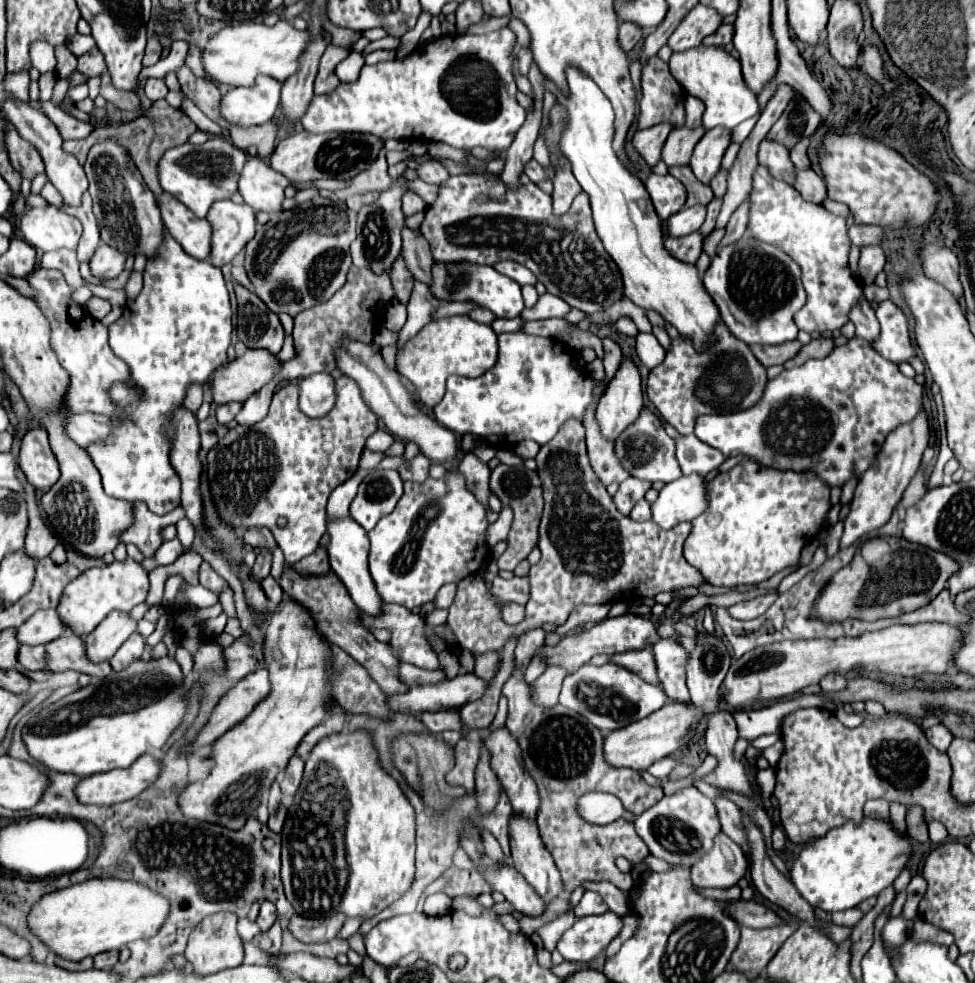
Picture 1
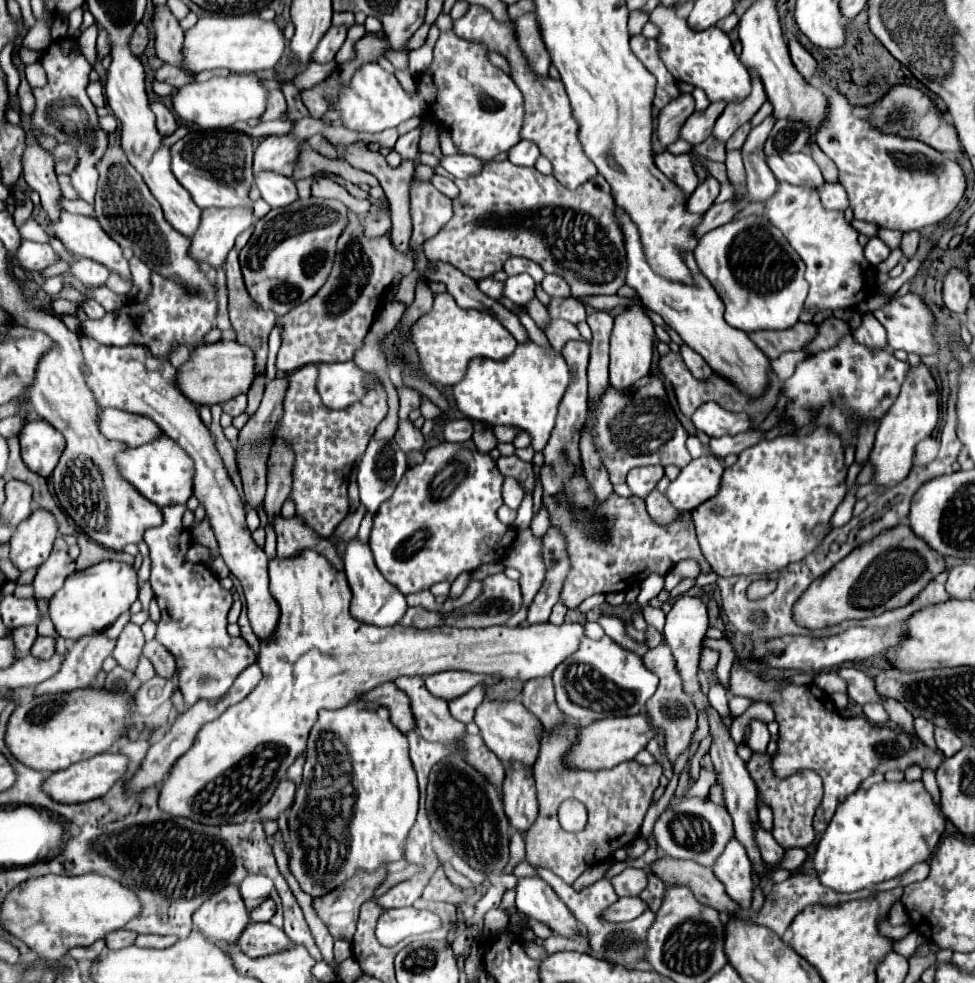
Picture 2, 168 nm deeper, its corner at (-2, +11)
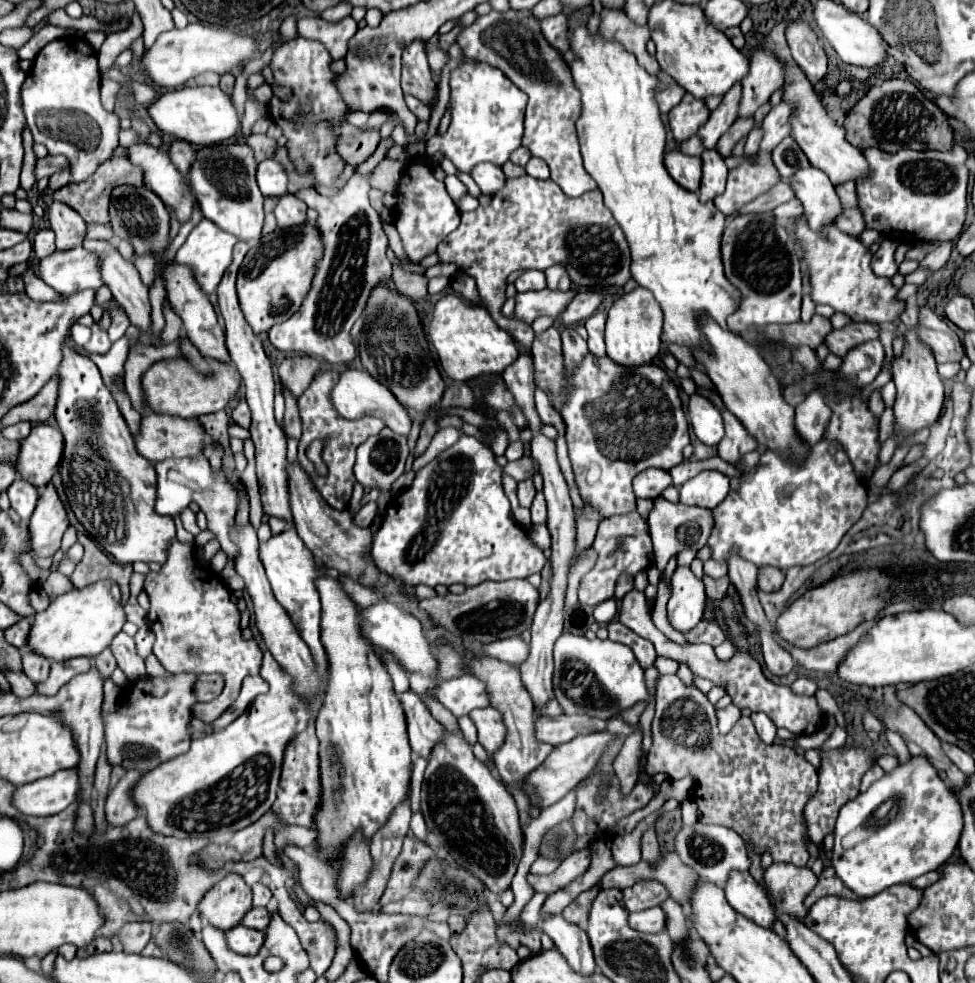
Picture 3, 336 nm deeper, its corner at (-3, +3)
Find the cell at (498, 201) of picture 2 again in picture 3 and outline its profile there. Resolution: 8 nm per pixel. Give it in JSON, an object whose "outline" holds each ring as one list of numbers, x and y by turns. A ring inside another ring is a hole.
{"outline":[[532,176,508,178,488,208,478,206,474,212,462,212,460,226,438,246,440,262,454,262,478,284,478,294,486,304,492,320,514,336,528,352,534,332,528,324,506,318,500,308,506,300,506,278,524,268,544,270,552,264,564,264,572,282,586,288,624,286,630,280,630,248,622,236,622,228,602,202,600,190,590,190,578,198,566,196,554,180,538,180]]}

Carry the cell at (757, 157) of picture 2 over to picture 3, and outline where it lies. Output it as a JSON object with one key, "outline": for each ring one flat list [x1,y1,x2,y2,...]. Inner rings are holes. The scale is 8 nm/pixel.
{"outline":[[776,104,762,124,764,140,760,152,772,152,790,134,790,104]]}

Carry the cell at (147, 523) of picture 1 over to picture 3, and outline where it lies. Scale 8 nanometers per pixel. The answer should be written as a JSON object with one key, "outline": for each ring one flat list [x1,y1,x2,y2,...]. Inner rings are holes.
{"outline":[[178,540,172,542,172,546,168,550,166,564,162,564,160,572,150,572,146,576,144,590,150,598,148,626,156,634,154,654,162,662,162,666,172,674,180,674,180,672,200,672,200,674,218,672,226,678,226,686,224,686,224,692,220,694,220,698,214,698,212,702,204,702,204,704,194,706,194,716,196,718,200,718,204,722,214,722,238,698,240,688,242,688,242,680,246,676,260,674,262,650,260,650,258,642,242,638,242,634,240,634,240,612,238,612,236,604,232,602,232,598,228,594,228,588,216,576,208,574,208,568,202,566,196,560,196,552,188,544,182,544]]}

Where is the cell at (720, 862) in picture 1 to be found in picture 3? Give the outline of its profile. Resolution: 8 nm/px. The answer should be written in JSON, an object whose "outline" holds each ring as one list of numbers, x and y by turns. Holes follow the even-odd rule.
{"outline":[[732,872,726,884,726,898,740,914,754,920,758,926,772,928,776,922,774,908,764,888,748,872]]}

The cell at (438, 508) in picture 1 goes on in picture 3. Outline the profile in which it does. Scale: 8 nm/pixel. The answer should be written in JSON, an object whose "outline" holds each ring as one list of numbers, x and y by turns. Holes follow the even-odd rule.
{"outline":[[462,434,454,446,440,452,430,464,426,464,416,474,410,488,390,500,384,522,374,534,372,558,380,570,402,578,406,586,412,588,416,584,428,584,432,588,436,584,450,586,456,582,476,586,486,580,500,582,510,578,526,578,534,572,540,572,546,564,542,550,530,544,528,532,514,524,510,502,502,490,502,468,496,464,492,450,466,434]]}

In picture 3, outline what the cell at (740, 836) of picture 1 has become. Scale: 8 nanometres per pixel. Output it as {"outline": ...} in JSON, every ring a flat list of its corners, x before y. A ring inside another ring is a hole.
{"outline":[[772,864,768,870,766,870,766,888,772,896,772,900,776,902,776,908,778,912,790,912,790,916,798,916,800,918,806,918,806,912,808,908,804,906,804,898,810,894,810,890,814,888,814,884,818,882,818,876,808,868,796,868,794,864]]}

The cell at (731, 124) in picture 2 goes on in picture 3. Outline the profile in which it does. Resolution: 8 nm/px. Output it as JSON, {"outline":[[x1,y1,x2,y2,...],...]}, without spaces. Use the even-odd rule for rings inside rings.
{"outline":[[760,44,750,58,750,70,746,80,742,80,742,100,740,116,752,116,756,108,772,96,776,88,782,86,782,64,774,60,776,52,766,52]]}

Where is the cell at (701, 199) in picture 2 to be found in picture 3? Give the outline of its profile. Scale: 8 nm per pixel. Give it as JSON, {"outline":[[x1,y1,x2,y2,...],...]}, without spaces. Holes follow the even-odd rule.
{"outline":[[716,150,702,152,702,184,700,184,700,200,712,200,714,196,724,192,728,168,724,164,724,156]]}

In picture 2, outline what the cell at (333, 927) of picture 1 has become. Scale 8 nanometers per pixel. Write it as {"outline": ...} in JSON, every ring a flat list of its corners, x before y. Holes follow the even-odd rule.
{"outline":[[379,868,375,874,357,872,349,884,343,884,341,888,335,888,333,892,313,900,313,910,335,940,353,940,359,908,363,902,371,900,373,890,383,878,385,868]]}

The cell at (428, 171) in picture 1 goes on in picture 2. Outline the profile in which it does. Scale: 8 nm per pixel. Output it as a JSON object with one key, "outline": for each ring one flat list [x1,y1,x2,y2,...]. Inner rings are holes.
{"outline":[[455,154,455,156,441,156,439,158,441,166,453,174,455,178,469,178,469,176,475,176,481,166,483,166,483,160,479,160,477,156,465,156,465,154]]}

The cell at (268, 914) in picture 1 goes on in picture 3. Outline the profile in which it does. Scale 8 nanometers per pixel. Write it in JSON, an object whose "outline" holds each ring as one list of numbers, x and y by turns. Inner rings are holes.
{"outline":[[250,908,250,912,246,912,246,916,242,918,242,926,254,930,266,930,268,922,270,922,270,914,266,908]]}

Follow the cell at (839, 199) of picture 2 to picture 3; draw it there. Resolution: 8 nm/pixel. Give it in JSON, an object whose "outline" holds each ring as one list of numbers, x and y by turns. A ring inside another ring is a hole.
{"outline":[[844,210,844,214,836,218,836,226,854,238,858,238,866,228,860,210]]}

